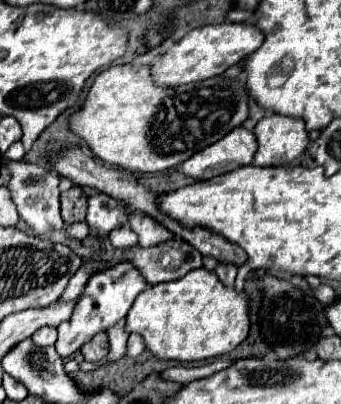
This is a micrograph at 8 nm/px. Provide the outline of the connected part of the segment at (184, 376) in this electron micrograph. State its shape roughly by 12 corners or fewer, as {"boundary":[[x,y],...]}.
{"boundary":[[215,360],[202,367],[172,367],[161,378],[189,383],[228,368],[236,360]]}

